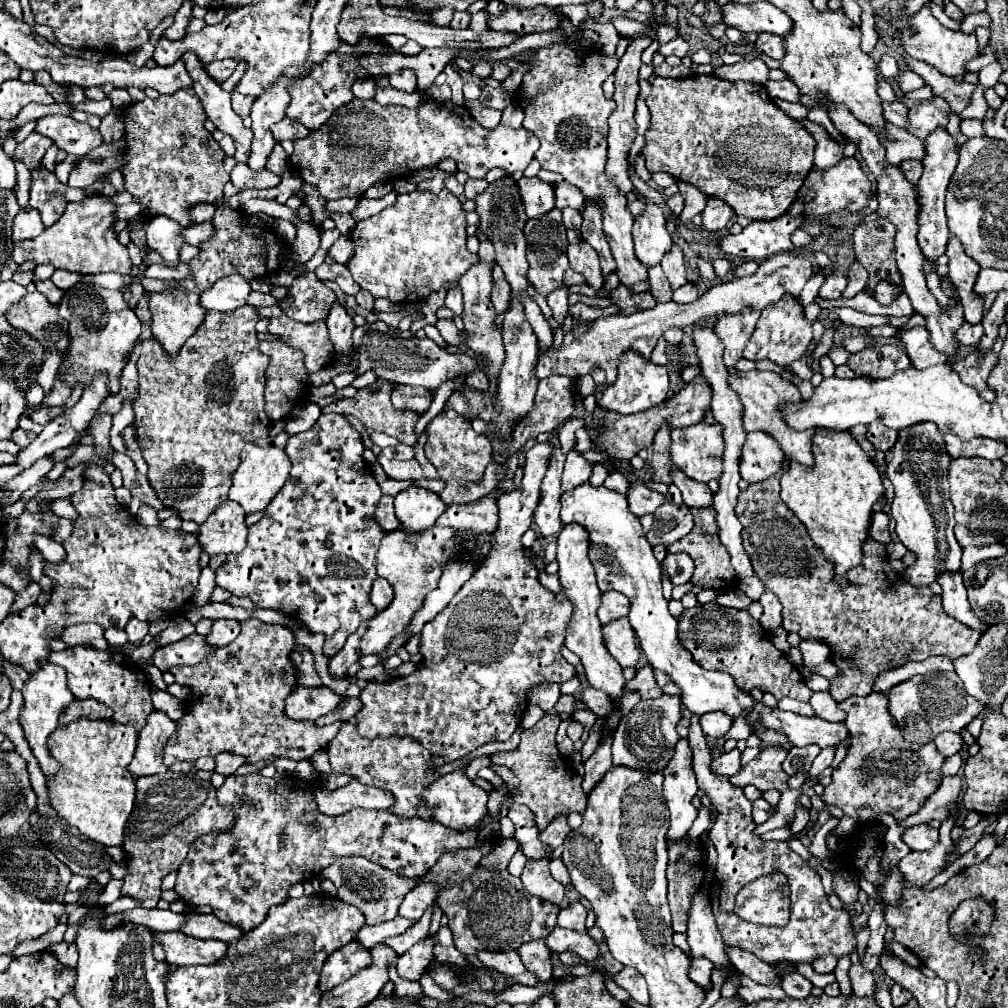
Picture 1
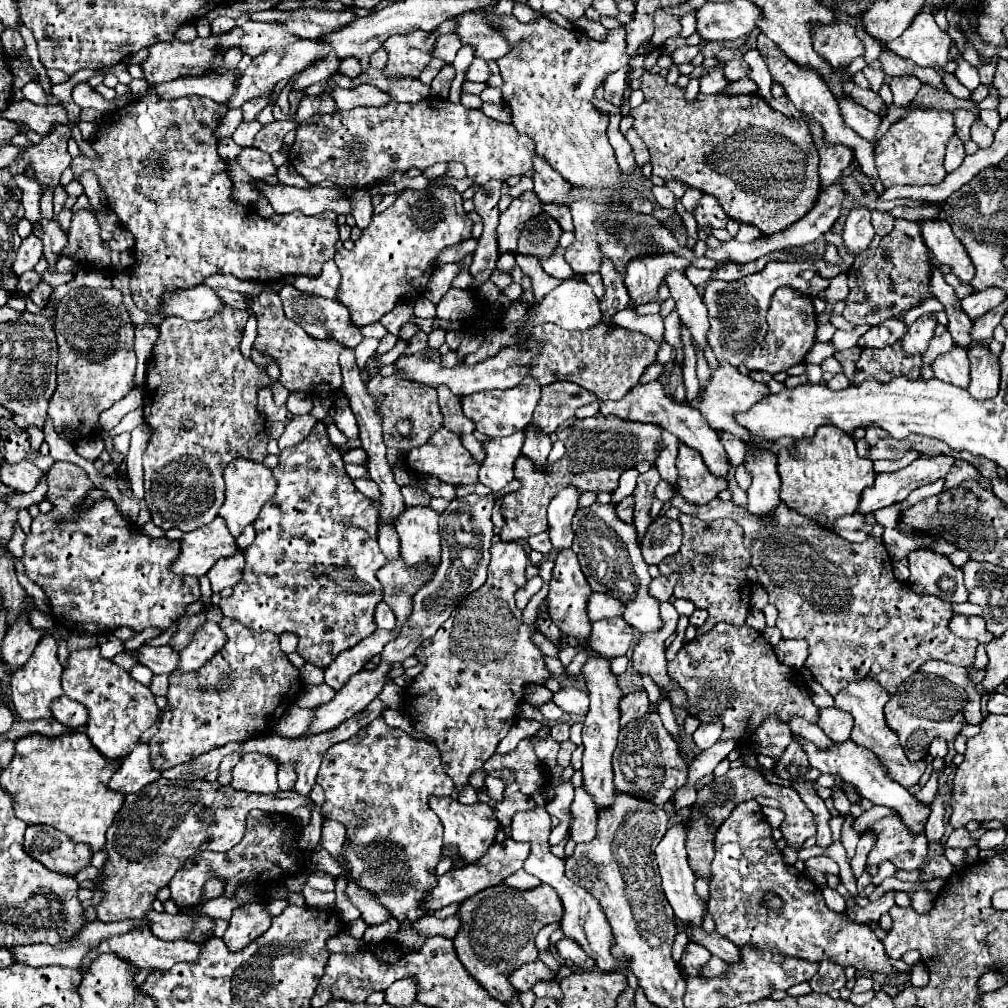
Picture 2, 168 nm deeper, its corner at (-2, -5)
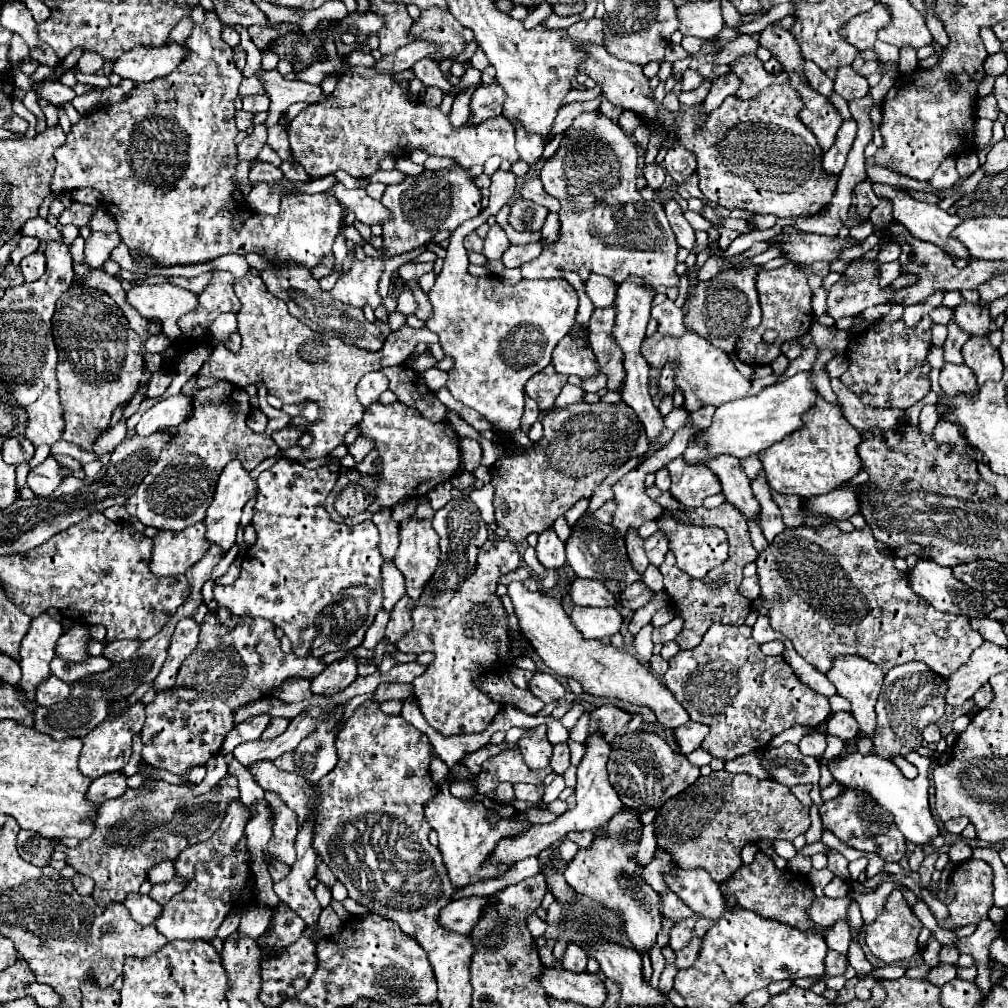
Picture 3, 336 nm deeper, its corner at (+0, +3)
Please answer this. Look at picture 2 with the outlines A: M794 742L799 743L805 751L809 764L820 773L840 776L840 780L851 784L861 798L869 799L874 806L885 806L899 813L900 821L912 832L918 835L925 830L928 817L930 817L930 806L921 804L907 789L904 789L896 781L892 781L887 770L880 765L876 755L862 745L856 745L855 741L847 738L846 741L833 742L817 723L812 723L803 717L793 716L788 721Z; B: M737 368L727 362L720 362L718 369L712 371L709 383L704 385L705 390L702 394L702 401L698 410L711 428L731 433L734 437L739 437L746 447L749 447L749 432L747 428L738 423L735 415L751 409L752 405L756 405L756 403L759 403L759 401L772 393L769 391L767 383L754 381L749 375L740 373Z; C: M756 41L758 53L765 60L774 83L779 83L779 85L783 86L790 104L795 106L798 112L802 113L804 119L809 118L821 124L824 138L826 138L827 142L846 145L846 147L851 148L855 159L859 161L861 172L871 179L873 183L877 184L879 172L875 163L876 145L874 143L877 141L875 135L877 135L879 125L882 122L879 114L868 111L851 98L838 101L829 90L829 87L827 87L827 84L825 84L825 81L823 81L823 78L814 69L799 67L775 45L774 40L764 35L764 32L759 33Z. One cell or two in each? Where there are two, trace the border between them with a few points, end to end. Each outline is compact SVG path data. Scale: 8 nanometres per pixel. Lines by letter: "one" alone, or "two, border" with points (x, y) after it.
A: two, border (794, 738), (801, 736), (817, 747), (828, 747), (834, 743)
B: one
C: two, border (838, 101), (840, 114), (844, 122), (873, 144)

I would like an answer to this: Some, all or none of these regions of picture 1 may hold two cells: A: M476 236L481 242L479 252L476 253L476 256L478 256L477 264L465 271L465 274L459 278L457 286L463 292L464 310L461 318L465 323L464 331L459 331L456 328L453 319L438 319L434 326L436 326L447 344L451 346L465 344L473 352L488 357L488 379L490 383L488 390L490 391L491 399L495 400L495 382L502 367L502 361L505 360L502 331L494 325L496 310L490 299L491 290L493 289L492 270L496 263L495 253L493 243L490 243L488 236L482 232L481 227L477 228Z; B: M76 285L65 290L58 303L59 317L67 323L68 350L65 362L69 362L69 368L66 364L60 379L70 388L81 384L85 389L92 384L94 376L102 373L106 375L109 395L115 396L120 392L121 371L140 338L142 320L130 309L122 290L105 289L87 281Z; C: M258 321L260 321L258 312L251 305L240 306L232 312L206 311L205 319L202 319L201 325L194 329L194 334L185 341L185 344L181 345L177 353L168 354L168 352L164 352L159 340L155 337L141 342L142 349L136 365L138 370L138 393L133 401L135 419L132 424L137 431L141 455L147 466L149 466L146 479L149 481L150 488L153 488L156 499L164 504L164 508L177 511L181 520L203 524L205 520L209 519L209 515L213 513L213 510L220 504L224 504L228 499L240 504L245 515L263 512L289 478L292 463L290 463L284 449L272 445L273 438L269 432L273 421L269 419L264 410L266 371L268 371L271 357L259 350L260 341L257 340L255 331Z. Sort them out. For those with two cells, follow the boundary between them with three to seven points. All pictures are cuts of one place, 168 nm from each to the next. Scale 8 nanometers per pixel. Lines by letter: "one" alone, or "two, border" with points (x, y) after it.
A: one
B: one
C: two, border (272, 445), (259, 447), (248, 442), (240, 450), (239, 463), (231, 476), (228, 498)

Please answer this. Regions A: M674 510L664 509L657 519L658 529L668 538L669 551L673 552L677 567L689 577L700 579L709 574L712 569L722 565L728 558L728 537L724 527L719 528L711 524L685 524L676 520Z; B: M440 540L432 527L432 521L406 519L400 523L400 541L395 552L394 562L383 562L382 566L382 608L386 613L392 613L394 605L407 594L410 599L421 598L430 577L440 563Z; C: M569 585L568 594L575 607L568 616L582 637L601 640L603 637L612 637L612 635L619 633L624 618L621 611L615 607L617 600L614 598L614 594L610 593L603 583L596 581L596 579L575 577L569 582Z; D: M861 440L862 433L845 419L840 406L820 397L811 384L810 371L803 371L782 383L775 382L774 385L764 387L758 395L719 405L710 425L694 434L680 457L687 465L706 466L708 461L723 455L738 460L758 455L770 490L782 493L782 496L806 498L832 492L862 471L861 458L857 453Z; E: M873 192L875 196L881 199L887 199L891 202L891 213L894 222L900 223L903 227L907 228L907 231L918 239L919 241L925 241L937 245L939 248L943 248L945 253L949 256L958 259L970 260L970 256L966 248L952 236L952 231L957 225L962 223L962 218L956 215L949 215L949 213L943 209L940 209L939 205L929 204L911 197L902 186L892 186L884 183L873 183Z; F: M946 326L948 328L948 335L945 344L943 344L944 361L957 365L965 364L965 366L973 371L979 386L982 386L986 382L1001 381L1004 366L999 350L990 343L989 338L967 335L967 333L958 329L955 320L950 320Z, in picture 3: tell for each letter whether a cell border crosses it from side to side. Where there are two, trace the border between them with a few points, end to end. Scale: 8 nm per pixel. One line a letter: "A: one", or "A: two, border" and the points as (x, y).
A: one
B: two, border (394, 562), (404, 579), (406, 593)
C: two, border (575, 606), (595, 606), (614, 606)
D: two, border (818, 395), (812, 406), (803, 414), (799, 428), (796, 428), (757, 454)
E: one
F: two, border (969, 335), (961, 347), (961, 356), (964, 363)

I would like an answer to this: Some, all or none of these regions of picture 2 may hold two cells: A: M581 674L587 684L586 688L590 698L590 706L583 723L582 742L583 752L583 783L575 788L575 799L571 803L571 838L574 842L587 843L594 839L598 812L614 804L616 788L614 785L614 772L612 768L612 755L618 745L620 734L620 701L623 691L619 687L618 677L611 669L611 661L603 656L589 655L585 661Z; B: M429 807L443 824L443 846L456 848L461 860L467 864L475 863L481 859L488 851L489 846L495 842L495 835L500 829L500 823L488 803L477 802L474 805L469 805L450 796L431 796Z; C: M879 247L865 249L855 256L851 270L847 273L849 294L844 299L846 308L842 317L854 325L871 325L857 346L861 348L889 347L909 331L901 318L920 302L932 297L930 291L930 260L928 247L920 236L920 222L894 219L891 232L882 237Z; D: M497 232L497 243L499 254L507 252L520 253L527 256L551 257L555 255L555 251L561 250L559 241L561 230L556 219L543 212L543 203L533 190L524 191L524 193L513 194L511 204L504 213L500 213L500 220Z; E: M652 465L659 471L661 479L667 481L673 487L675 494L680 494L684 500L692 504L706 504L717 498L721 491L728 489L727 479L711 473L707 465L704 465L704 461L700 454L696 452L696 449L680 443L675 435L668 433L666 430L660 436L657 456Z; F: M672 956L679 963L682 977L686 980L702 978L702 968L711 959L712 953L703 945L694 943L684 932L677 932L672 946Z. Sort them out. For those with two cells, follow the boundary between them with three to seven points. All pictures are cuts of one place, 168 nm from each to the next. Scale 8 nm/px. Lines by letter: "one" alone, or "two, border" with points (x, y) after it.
A: two, border (581, 786), (591, 796), (594, 805), (599, 810)
B: one
C: two, border (899, 317), (885, 319), (871, 326)
D: two, border (542, 212), (539, 211), (522, 227), (516, 242), (516, 252)
E: two, border (679, 442), (675, 457), (677, 472), (675, 485), (680, 493)
F: two, border (691, 941), (684, 948), (680, 962)

